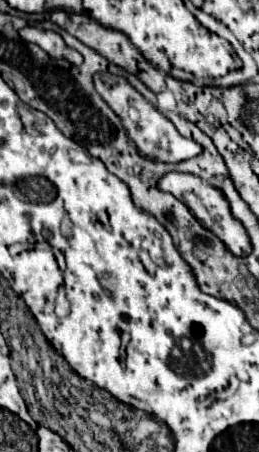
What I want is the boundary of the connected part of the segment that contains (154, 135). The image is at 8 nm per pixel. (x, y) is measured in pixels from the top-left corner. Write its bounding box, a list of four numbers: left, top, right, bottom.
[93,72,203,162]

